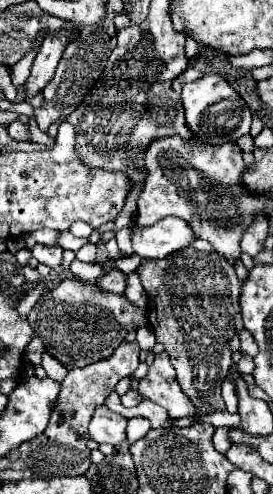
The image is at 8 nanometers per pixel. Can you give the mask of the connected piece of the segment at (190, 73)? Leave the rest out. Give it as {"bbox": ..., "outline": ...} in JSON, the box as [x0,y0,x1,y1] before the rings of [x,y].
{"bbox":[173,66,203,92],"outline":[[[189,66],[181,76],[177,76],[177,80],[173,80],[173,90],[175,90],[175,92],[181,92],[181,86],[183,86],[183,84],[193,82],[193,80],[197,80],[197,78],[201,78],[201,76],[203,76],[201,70]]]}

